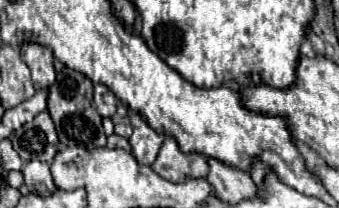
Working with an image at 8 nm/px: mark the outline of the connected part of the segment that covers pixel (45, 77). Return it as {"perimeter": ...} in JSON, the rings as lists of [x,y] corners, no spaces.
{"perimeter":[[[28,43],[20,47],[20,57],[30,67],[36,89],[46,89],[56,81],[52,49],[36,45],[36,43]]]}

